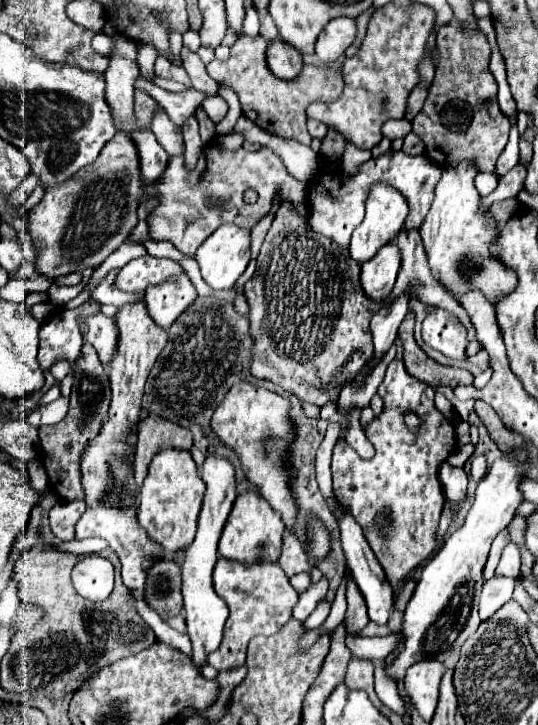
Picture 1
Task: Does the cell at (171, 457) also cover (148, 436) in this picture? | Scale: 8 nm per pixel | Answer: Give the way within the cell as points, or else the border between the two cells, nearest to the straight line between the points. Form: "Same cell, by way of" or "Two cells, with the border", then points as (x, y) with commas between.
Two cells, with the border (138, 490), (142, 487), (152, 458), (158, 452), (166, 448), (189, 450)

